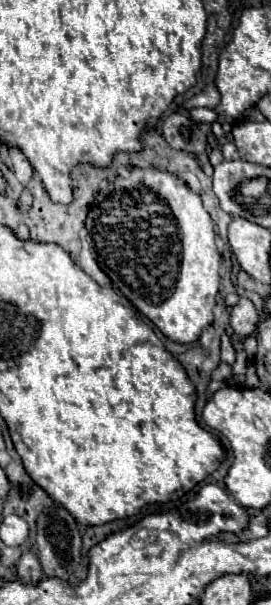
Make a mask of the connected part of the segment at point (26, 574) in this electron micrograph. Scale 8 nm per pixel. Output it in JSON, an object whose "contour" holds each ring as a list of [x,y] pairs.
{"contour":[[[26,549],[26,551],[22,553],[22,557],[20,557],[20,561],[18,561],[16,567],[18,567],[18,575],[20,575],[22,581],[34,583],[34,581],[40,581],[40,577],[42,577],[40,561],[38,561],[36,553],[32,553],[30,549]]]}

